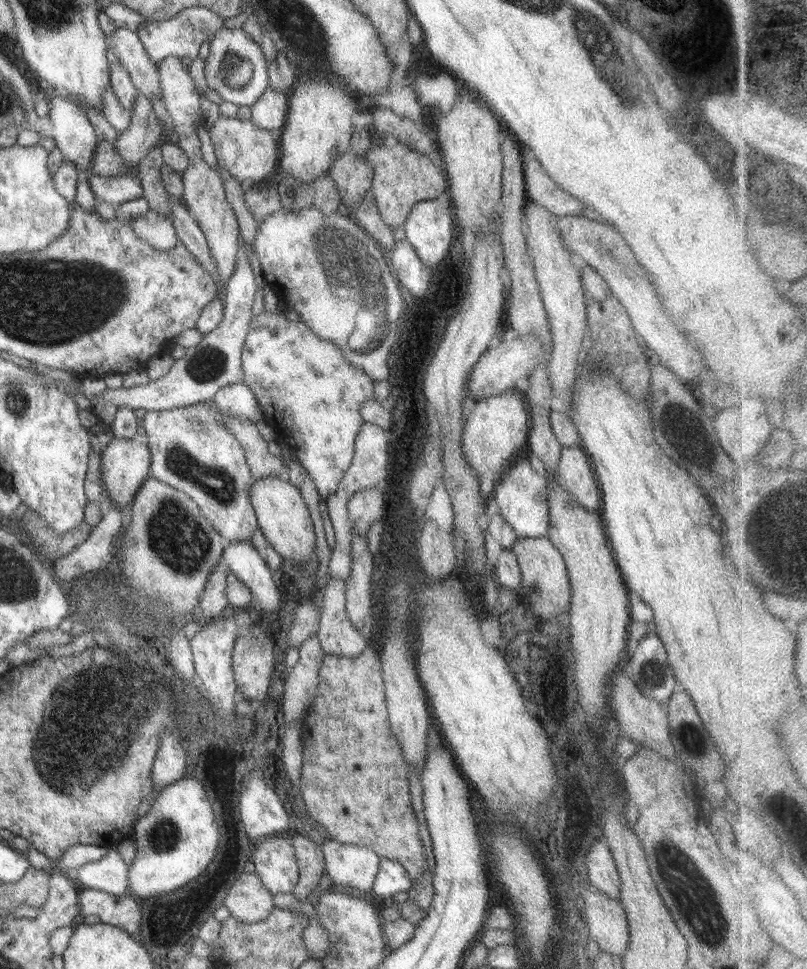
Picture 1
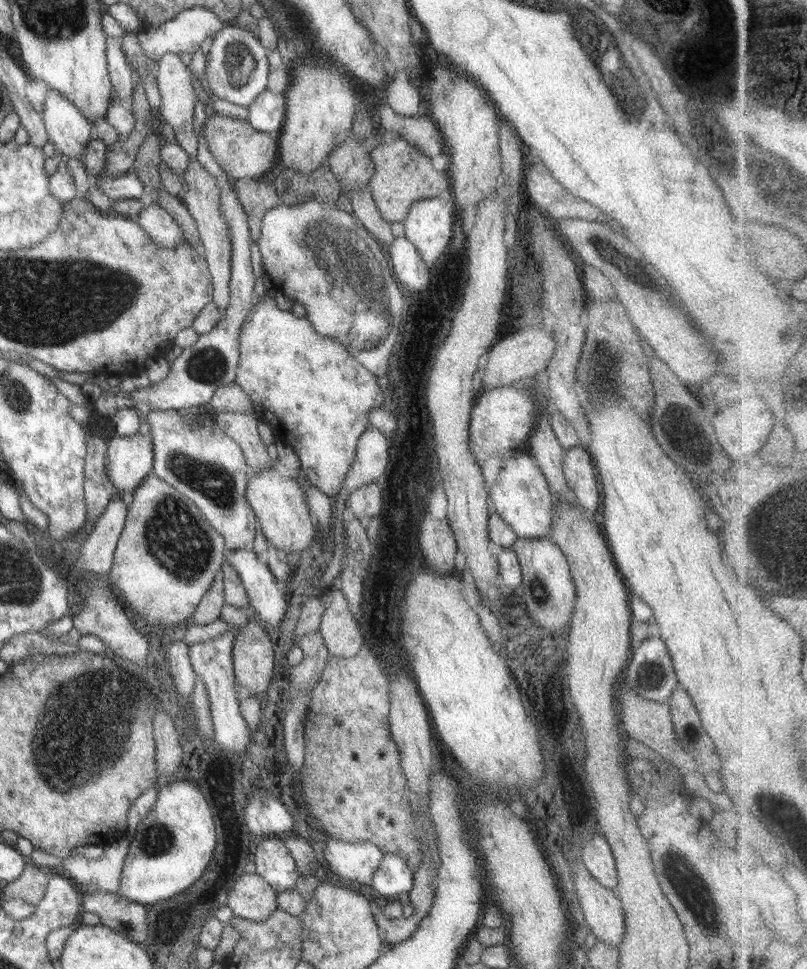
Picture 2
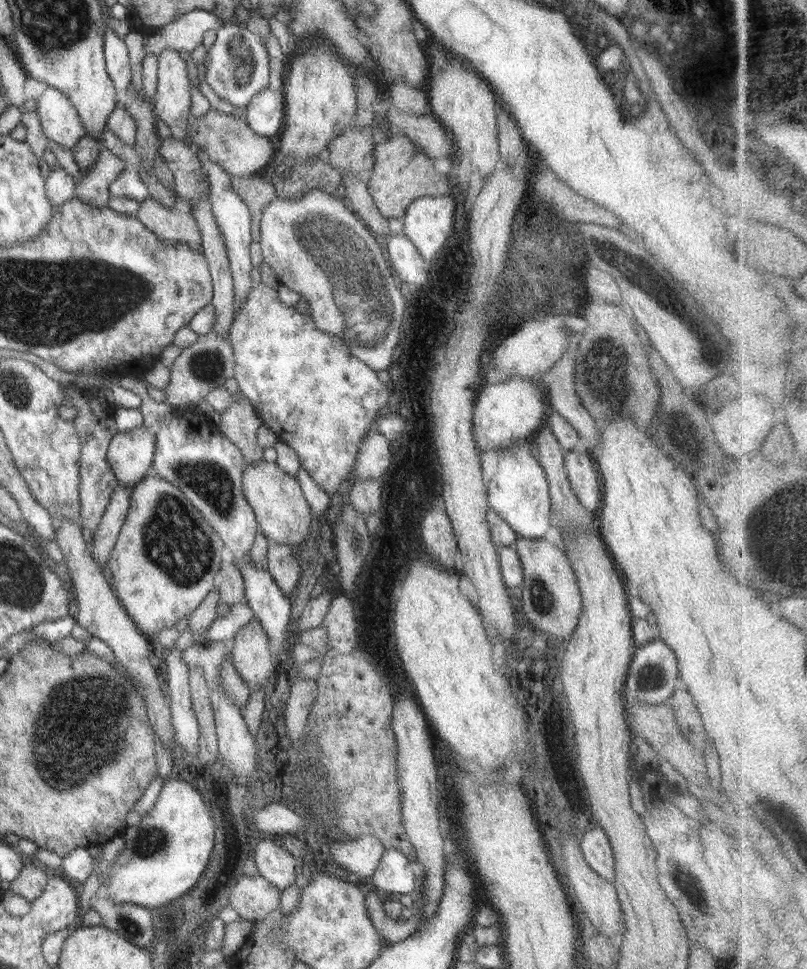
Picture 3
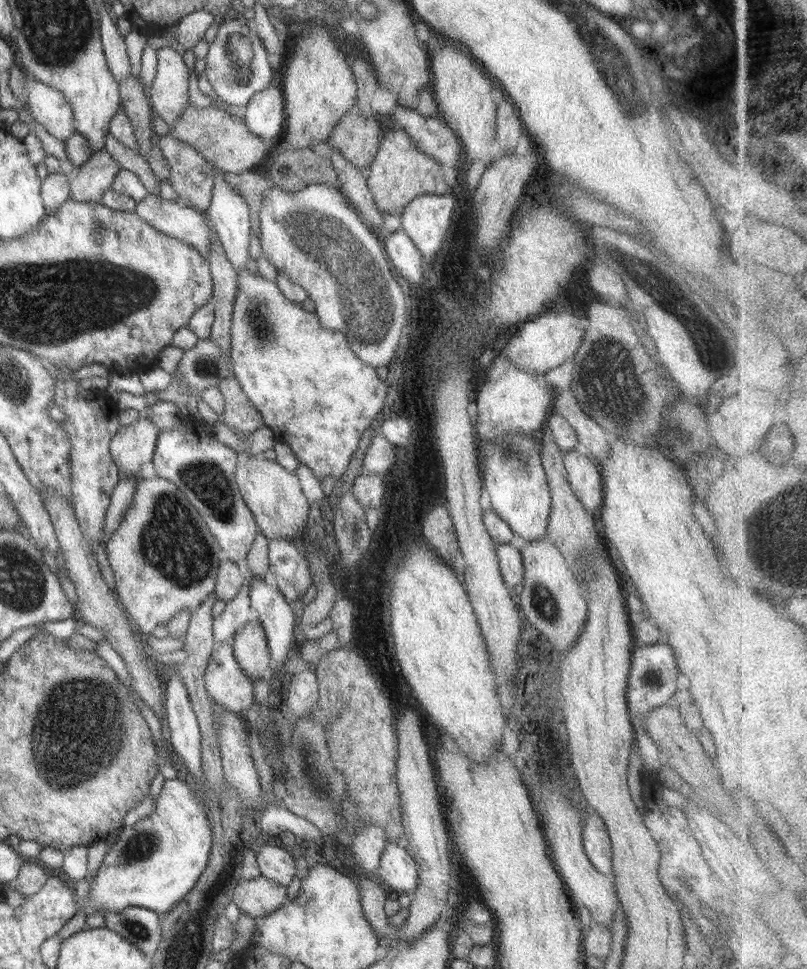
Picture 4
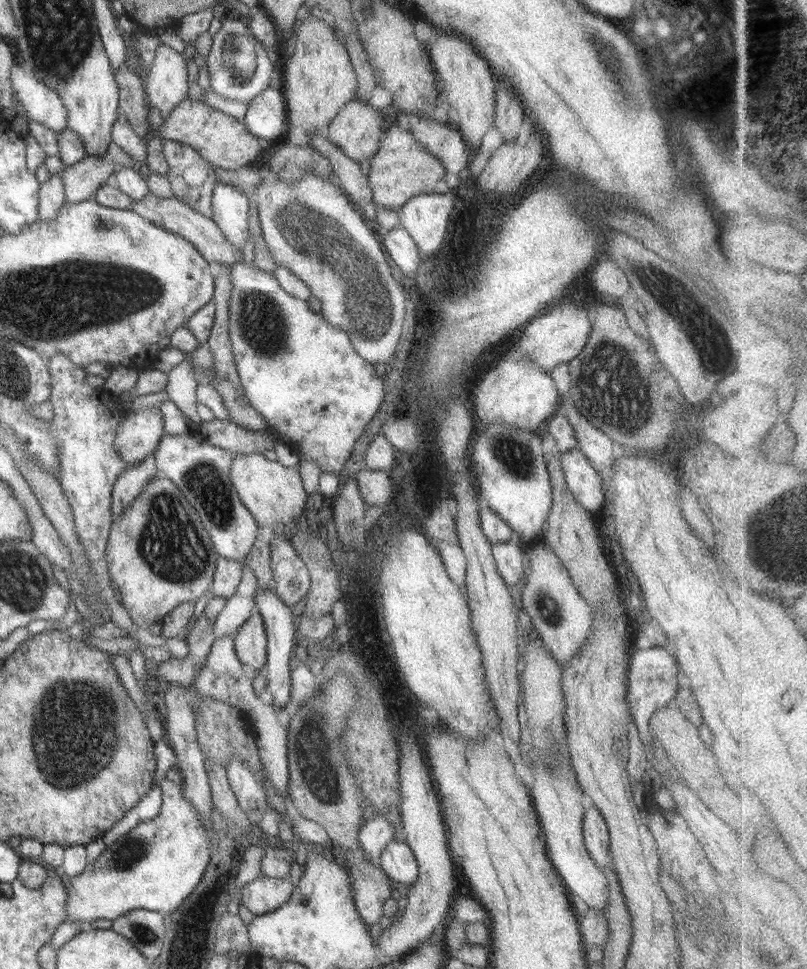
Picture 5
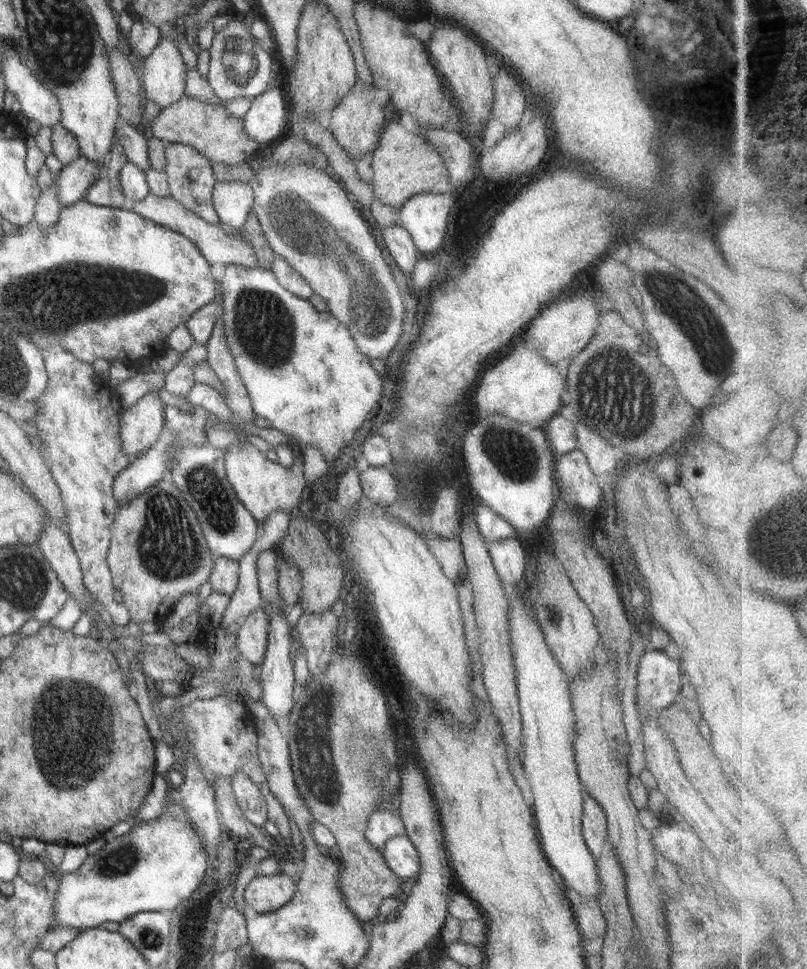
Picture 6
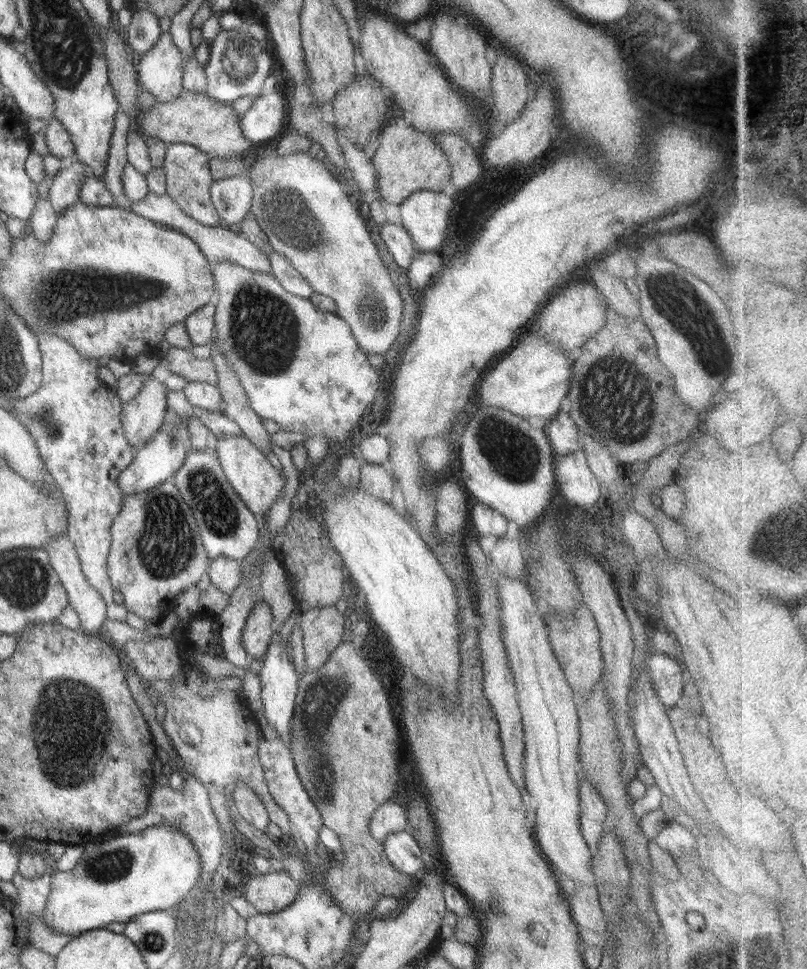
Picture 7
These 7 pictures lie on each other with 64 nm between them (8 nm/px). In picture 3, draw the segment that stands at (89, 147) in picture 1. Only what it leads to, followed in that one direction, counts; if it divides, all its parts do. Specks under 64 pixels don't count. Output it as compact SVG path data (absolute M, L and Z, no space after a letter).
M48 87L36 100L36 114L44 134L59 146L74 149L76 141L88 134L78 110L62 92Z

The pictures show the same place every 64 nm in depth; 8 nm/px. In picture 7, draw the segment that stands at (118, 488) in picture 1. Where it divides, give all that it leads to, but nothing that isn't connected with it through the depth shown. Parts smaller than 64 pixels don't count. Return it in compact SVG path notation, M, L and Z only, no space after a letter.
M153 373L146 374L148 379L142 384L142 390L132 397L132 400L123 403L121 421L125 438L135 449L147 444L159 432L159 429L166 423L168 408L166 405L166 394L168 387L162 381L156 379Z

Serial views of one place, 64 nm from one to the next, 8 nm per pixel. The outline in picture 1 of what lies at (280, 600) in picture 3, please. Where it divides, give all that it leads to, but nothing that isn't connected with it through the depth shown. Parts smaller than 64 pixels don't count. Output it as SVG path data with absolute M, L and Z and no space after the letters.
M251 541L229 543L224 548L222 561L227 570L252 590L252 596L258 600L258 606L265 616L270 617L278 612L282 604L280 590L265 558L260 556Z

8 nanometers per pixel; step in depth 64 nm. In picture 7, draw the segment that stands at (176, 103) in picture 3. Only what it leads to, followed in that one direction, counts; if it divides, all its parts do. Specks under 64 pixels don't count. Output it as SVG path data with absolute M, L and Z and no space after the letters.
M162 32L156 44L150 51L135 58L138 72L139 86L146 89L156 97L158 102L174 101L181 93L183 88L183 56L174 44L169 32Z

